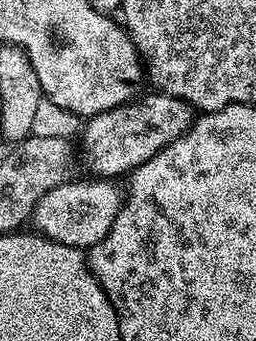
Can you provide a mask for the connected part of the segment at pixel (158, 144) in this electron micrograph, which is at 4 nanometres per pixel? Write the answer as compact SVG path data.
M160 91L150 94L150 97L138 96L128 105L108 109L84 122L85 153L93 161L105 161L106 178L117 179L120 173L126 174L136 165L143 164L160 149L182 137L193 124L195 110L192 105Z

